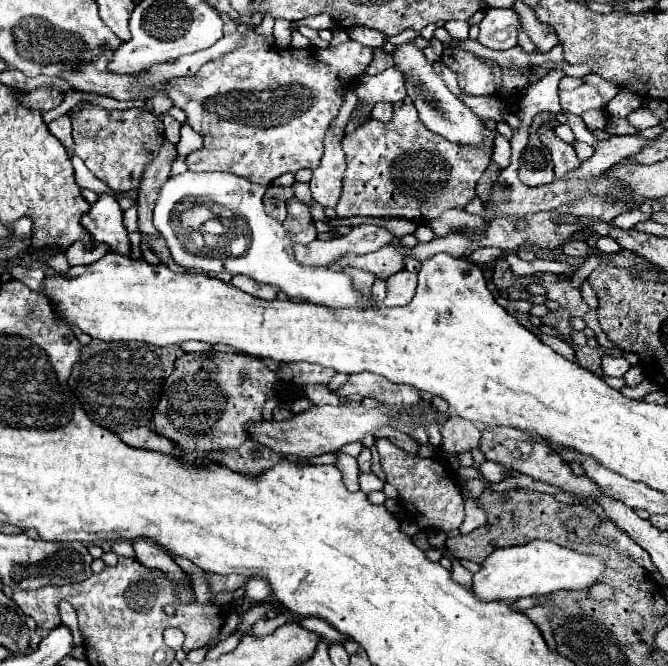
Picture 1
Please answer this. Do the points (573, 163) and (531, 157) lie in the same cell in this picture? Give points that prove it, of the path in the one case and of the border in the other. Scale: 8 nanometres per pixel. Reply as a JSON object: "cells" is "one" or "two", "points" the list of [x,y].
{"cells":"two","points":[[543,123],[538,127],[537,133],[540,141],[550,150],[555,178]]}

